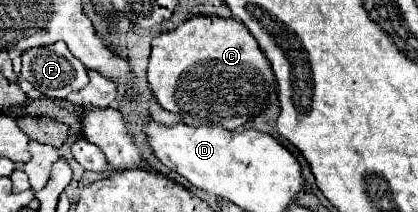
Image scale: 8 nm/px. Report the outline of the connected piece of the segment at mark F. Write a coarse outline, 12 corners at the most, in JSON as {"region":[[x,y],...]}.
{"region":[[64,42],[22,54],[20,76],[48,98],[88,84]]}

